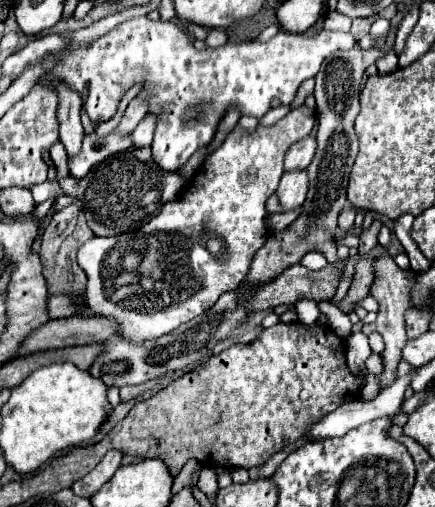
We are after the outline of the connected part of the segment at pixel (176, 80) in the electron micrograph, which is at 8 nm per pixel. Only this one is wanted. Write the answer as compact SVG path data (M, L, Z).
M140 16L116 26L96 42L70 50L44 78L64 82L70 88L78 90L84 100L84 110L94 124L110 120L116 114L122 96L134 84L144 82L144 88L152 90L154 94L150 100L150 114L158 116L158 128L151 144L153 160L156 164L160 164L160 168L168 172L176 172L200 146L208 146L212 142L220 118L232 106L238 106L246 116L262 118L270 110L272 98L280 98L284 104L292 104L292 100L296 98L298 86L304 80L316 76L324 58L328 58L336 50L352 48L354 42L356 38L350 32L322 30L316 38L308 38L304 34L292 34L282 30L268 42L258 42L258 40L240 42L240 44L228 42L220 48L196 50L192 44L192 36L186 34L180 26L172 22L162 22L162 20L152 22L146 16Z

